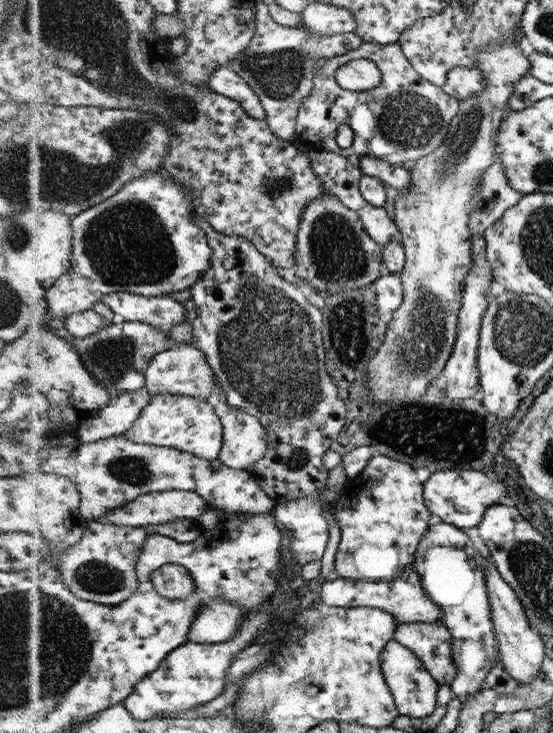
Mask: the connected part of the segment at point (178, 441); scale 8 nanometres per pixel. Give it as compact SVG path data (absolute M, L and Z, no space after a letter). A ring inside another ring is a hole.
M158 393L143 410L139 421L123 436L138 444L177 448L210 460L221 458L225 445L225 423L212 403L190 395Z

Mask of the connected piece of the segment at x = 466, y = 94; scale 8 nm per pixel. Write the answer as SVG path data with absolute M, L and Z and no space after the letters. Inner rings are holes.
M456 67L446 77L442 90L453 96L456 100L462 101L481 94L487 87L485 74L478 67Z

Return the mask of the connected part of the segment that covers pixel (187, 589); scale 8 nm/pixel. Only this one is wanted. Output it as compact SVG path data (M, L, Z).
M164 565L153 574L157 589L171 599L187 599L197 591L194 575L182 565Z

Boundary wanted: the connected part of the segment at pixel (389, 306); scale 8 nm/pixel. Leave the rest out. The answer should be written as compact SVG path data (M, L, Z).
M387 272L386 276L380 276L372 283L378 298L378 314L390 322L393 312L397 310L402 302L403 286L399 274Z

